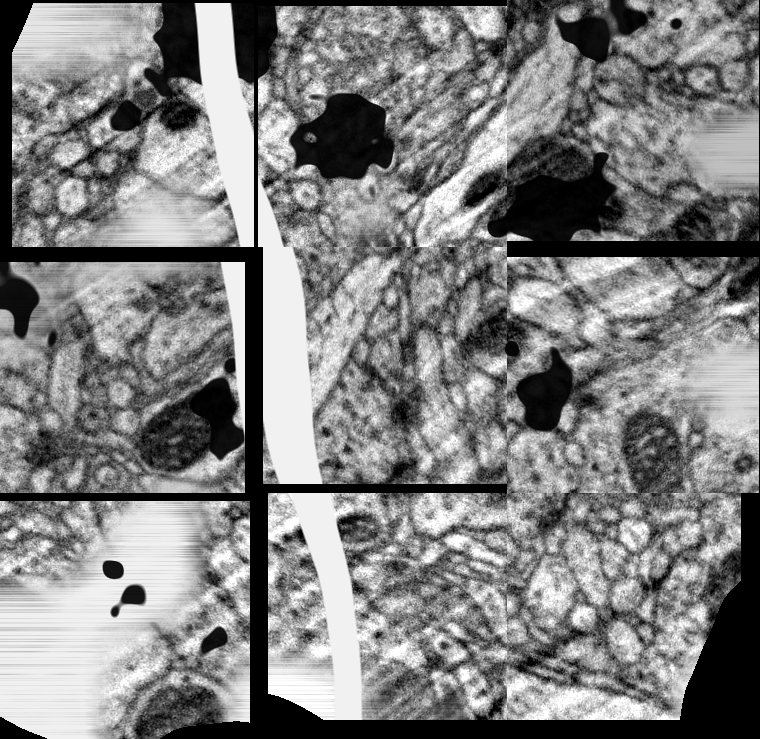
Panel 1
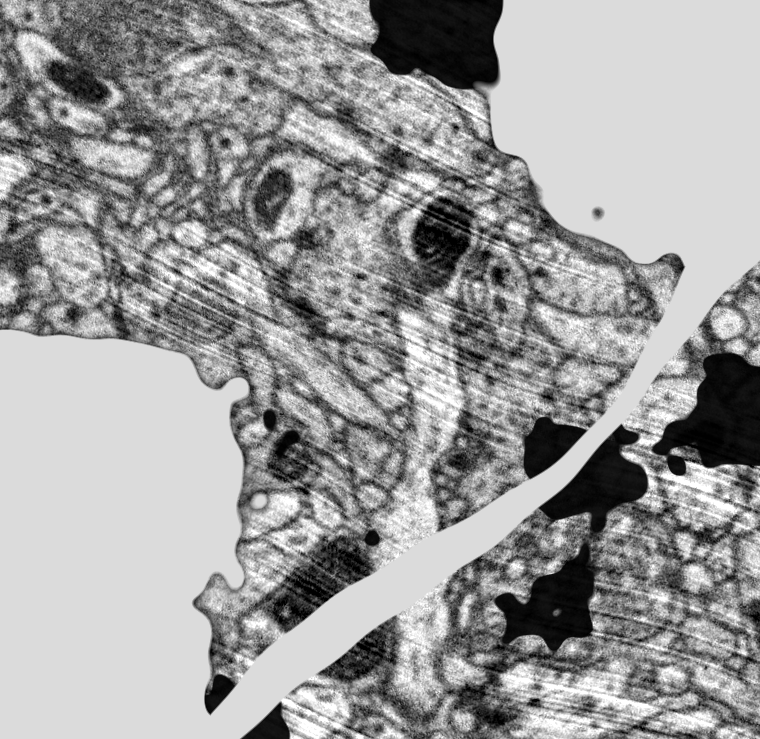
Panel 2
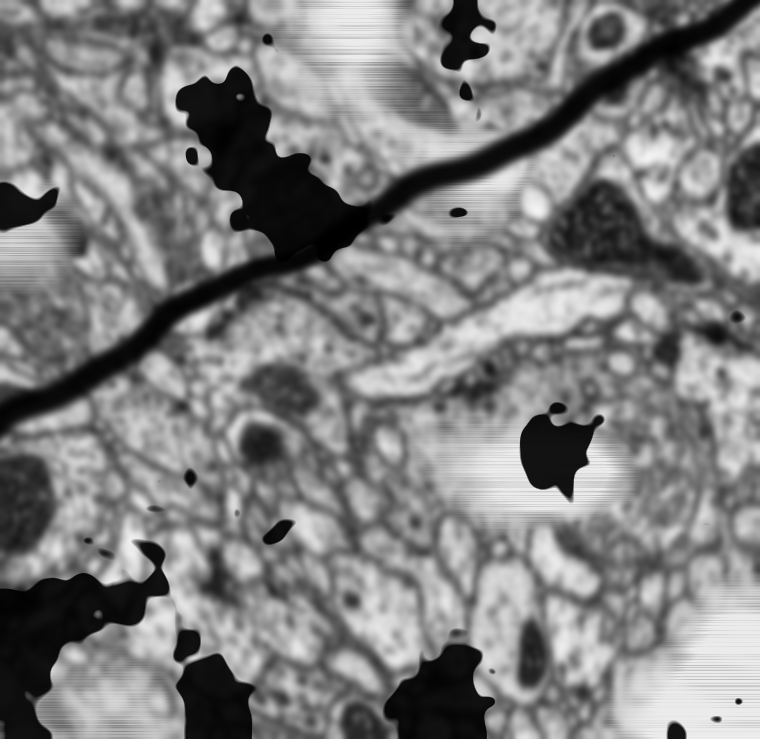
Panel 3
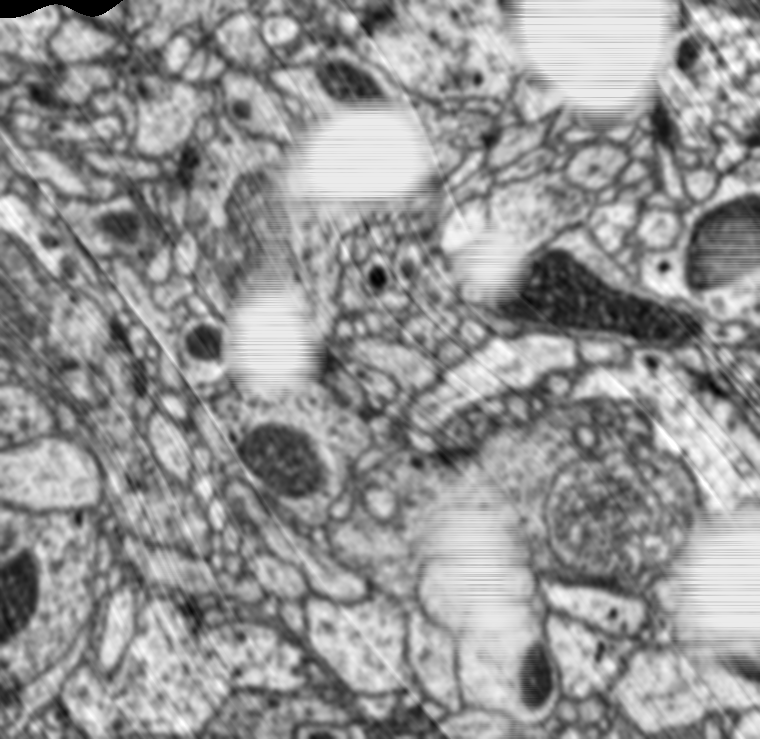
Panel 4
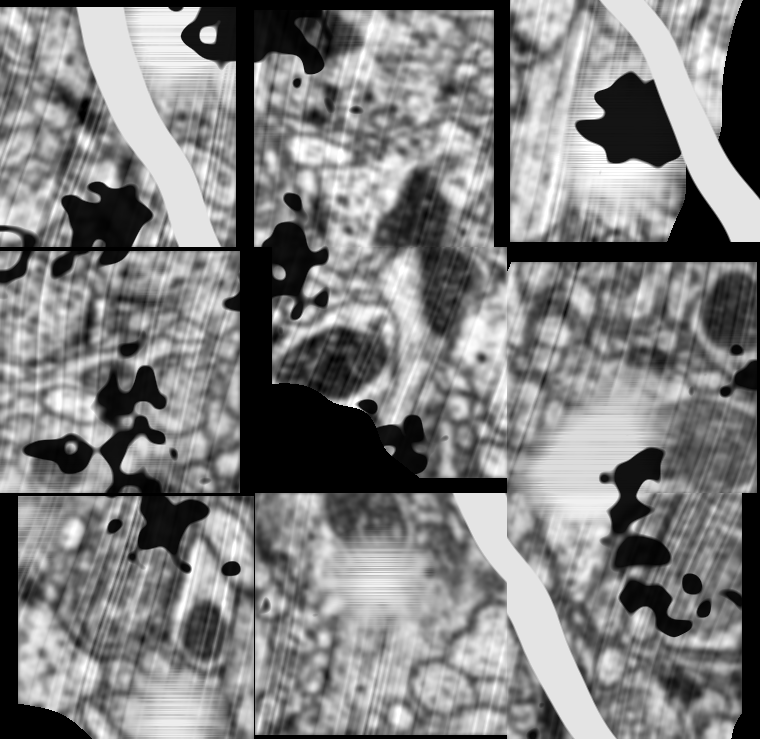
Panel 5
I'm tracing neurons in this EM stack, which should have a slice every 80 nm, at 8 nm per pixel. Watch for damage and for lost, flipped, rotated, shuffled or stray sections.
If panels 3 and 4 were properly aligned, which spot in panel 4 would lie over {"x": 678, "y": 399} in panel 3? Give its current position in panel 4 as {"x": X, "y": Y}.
{"x": 663, "y": 449}

